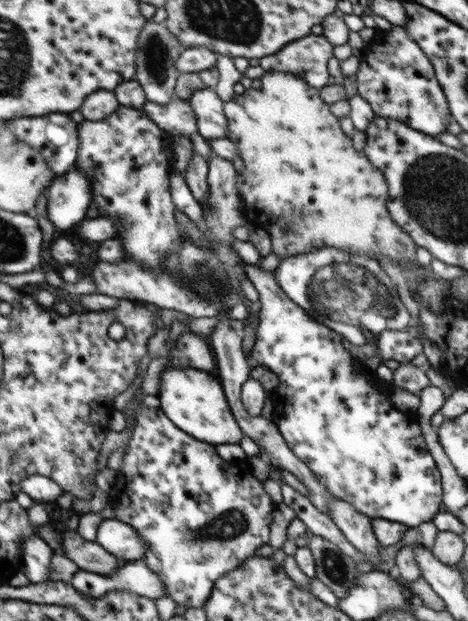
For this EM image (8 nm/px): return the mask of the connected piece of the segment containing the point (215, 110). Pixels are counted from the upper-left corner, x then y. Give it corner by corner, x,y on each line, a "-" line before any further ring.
203,87
188,98
196,114
198,133
206,139
225,138
228,120
224,113
224,102
213,88

